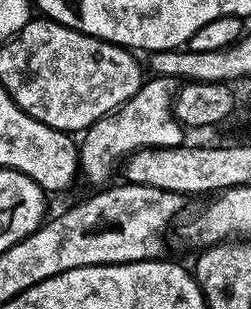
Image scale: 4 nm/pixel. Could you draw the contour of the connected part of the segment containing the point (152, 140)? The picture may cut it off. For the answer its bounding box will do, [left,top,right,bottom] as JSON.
[78,76,185,187]

